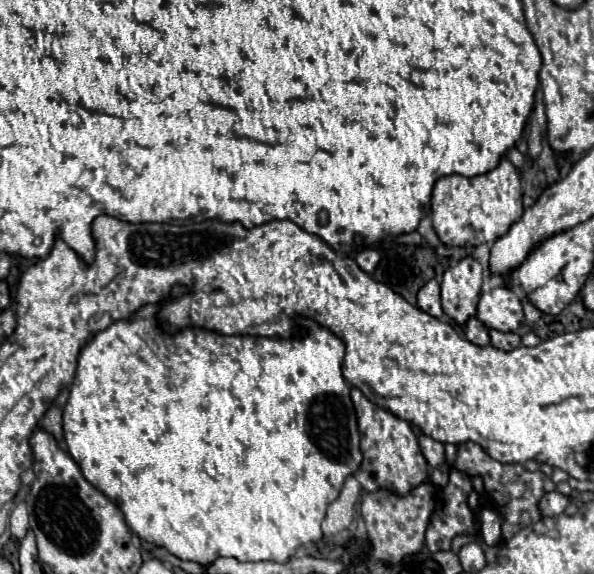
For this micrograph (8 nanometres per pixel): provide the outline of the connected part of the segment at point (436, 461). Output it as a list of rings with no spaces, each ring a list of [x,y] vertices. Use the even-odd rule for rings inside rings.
[[[420,435],[418,443],[420,443],[422,455],[424,455],[424,459],[426,459],[426,463],[430,467],[438,467],[438,465],[442,465],[446,461],[446,457],[444,457],[444,445],[442,443],[430,439],[428,435]]]

